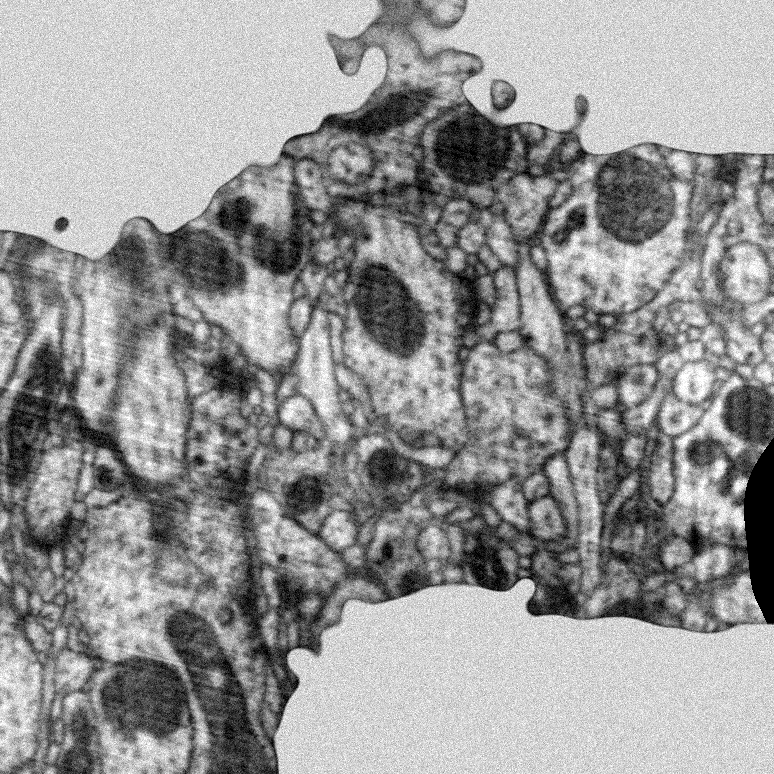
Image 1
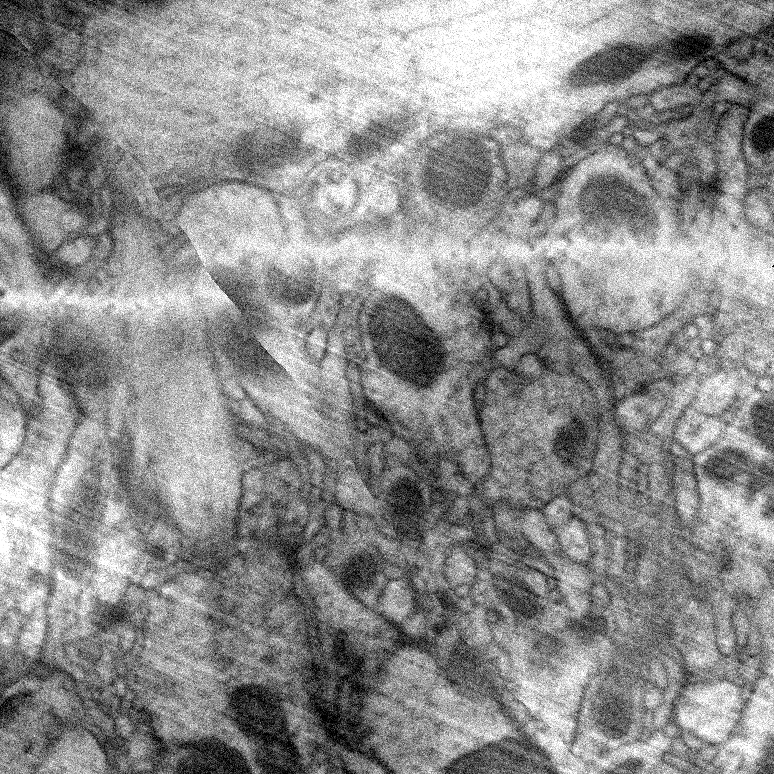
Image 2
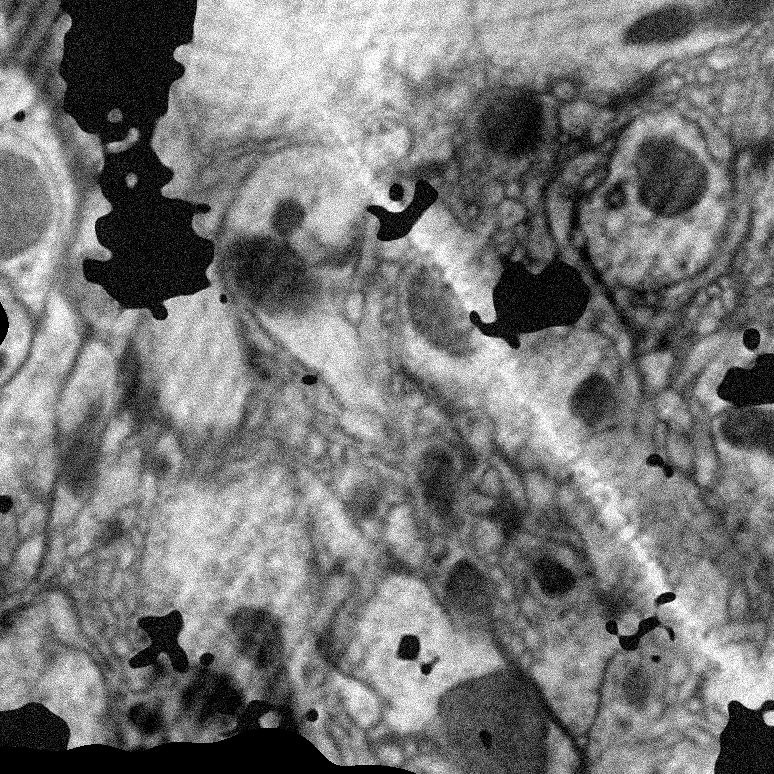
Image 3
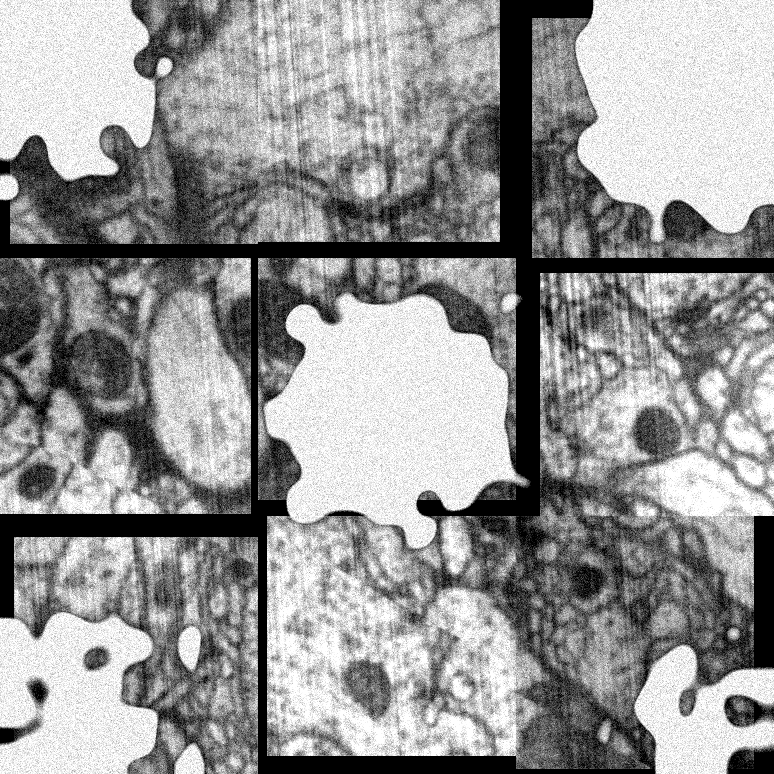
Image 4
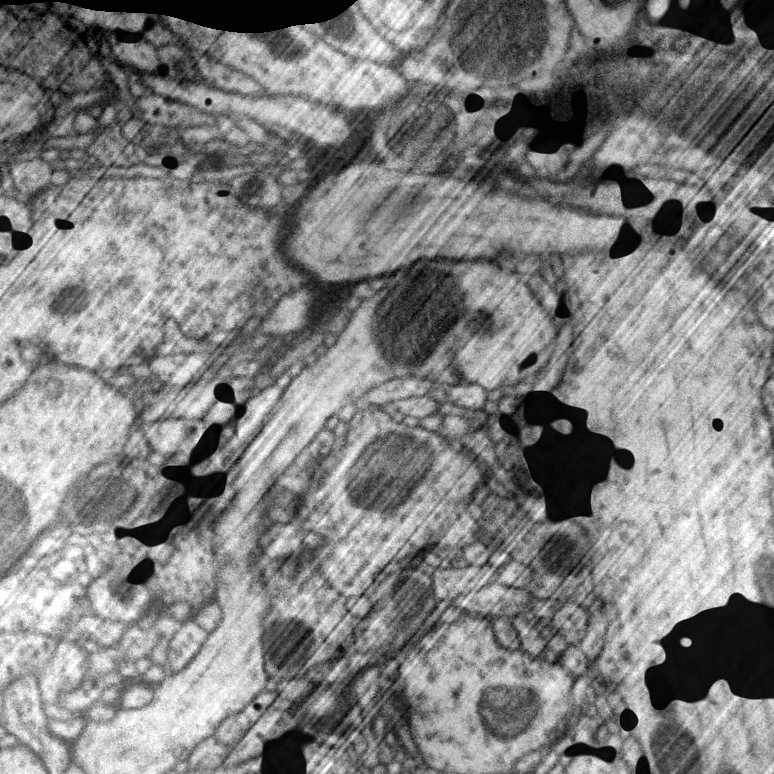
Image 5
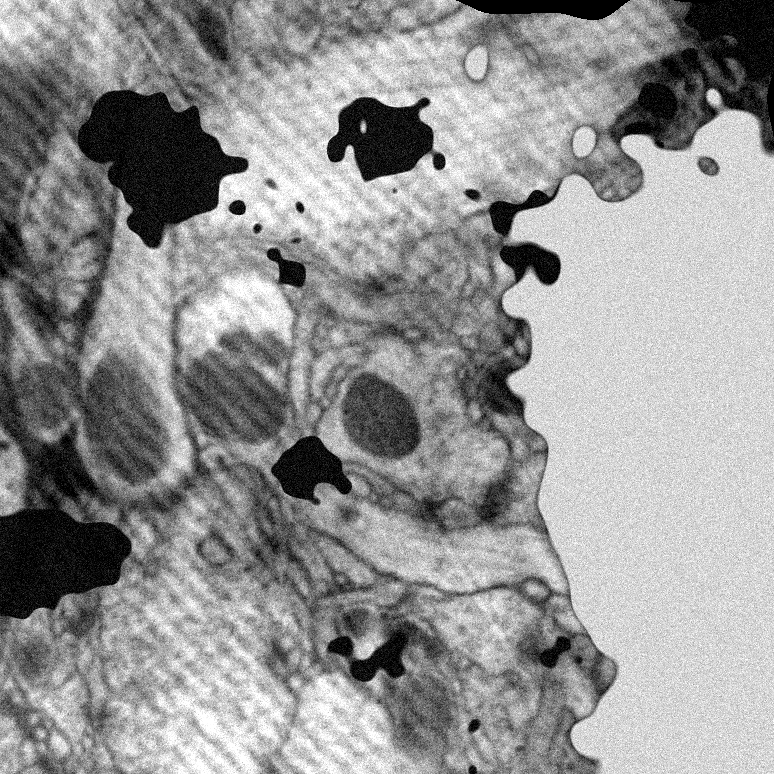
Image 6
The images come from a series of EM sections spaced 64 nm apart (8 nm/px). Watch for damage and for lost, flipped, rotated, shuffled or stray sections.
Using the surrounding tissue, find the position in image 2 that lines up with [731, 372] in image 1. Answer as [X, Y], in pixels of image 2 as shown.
[749, 384]

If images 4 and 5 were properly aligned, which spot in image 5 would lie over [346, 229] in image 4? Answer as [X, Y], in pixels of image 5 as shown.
[501, 400]

